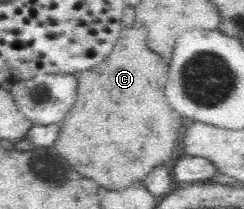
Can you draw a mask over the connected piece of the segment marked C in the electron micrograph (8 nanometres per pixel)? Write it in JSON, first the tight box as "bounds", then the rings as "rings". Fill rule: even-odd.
{"bounds":[52,22,182,190],"rings":[[[134,22],[131,27],[123,27],[120,38],[116,41],[112,52],[98,66],[86,70],[86,72],[80,72],[77,77],[77,99],[74,103],[74,107],[70,108],[70,113],[66,115],[66,118],[60,123],[60,132],[58,138],[54,141],[52,148],[55,149],[59,156],[62,156],[76,172],[80,172],[80,176],[84,178],[90,178],[94,182],[98,182],[98,186],[102,188],[111,188],[111,190],[119,190],[120,188],[126,188],[134,182],[143,182],[152,168],[156,168],[158,164],[164,164],[172,158],[172,152],[174,152],[174,146],[176,146],[176,140],[178,140],[178,132],[182,128],[182,115],[178,115],[166,102],[164,98],[164,84],[168,80],[168,66],[167,62],[161,56],[152,52],[147,45],[147,30],[143,24]]]}

